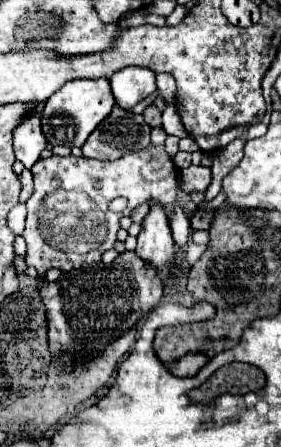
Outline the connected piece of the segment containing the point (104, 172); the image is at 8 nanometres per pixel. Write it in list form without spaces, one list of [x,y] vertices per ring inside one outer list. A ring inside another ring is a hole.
[[[148,146],[148,150],[140,150],[112,162],[84,156],[40,158],[32,166],[32,174],[34,194],[26,202],[28,218],[22,236],[28,244],[26,264],[36,268],[40,276],[44,276],[48,268],[68,272],[86,262],[100,262],[100,256],[116,242],[116,232],[120,230],[118,222],[122,216],[130,216],[130,212],[144,202],[170,206],[176,202],[178,194],[176,166],[164,152],[164,146]],[[118,196],[124,196],[128,206],[124,212],[114,214],[108,204]]]

